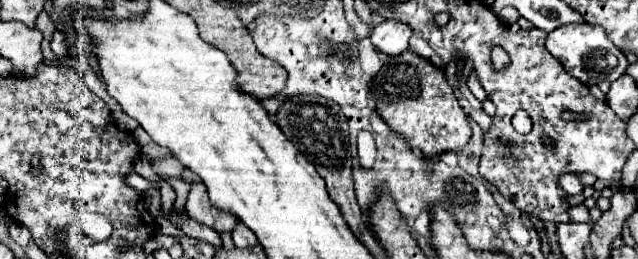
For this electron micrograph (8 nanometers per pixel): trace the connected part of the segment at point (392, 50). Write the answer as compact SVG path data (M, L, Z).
M385 20L371 32L369 38L387 56L399 56L409 48L411 28L397 20Z

